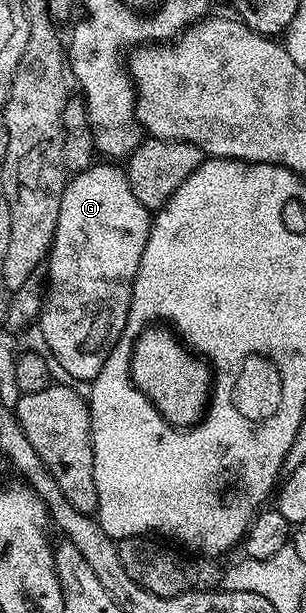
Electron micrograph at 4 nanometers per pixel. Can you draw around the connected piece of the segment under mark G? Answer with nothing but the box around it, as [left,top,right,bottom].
[38,164,153,383]

